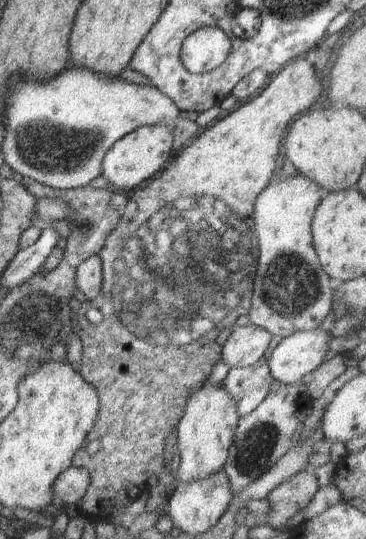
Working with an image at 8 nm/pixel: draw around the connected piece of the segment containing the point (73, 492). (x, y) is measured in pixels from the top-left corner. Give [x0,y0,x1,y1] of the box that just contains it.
[52,467,90,504]

